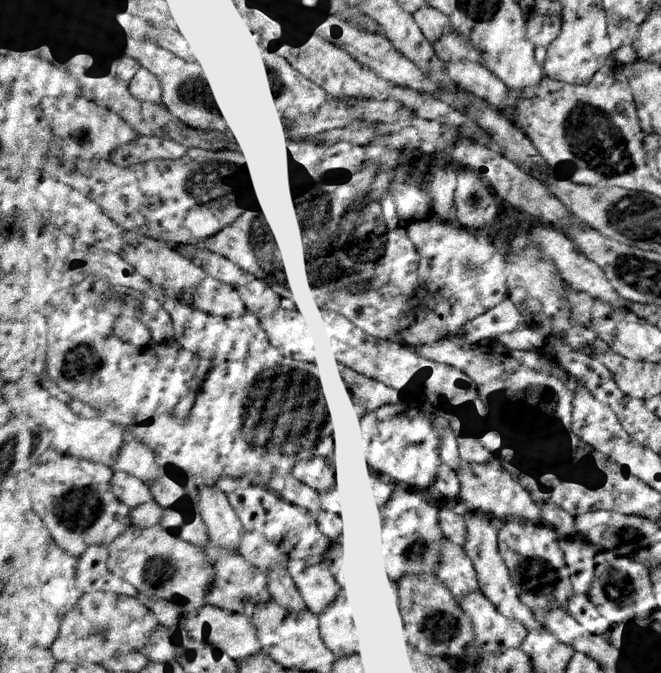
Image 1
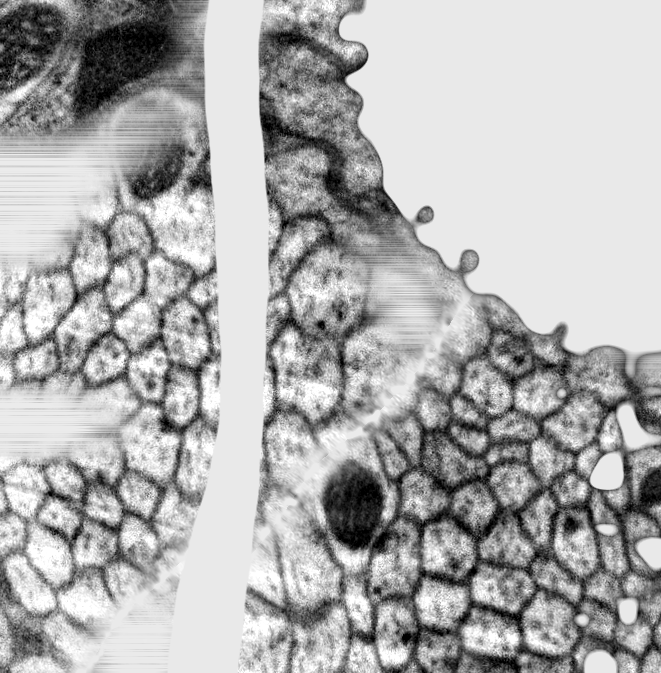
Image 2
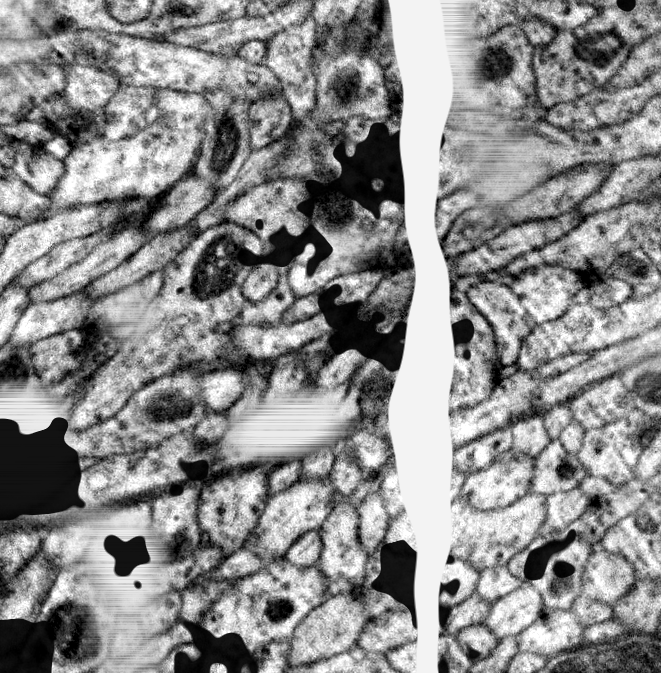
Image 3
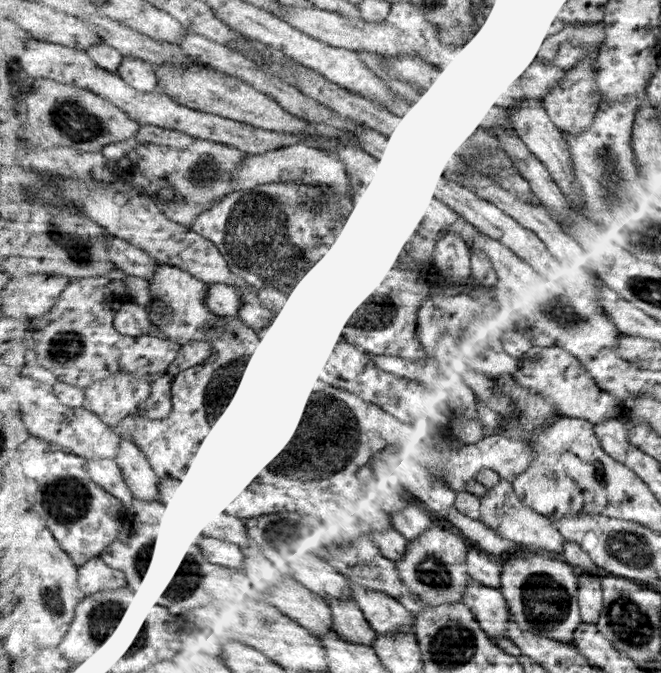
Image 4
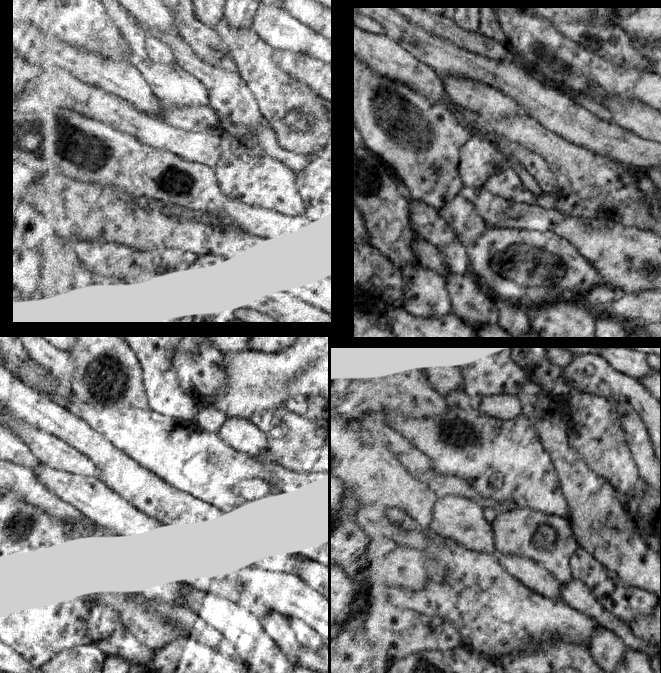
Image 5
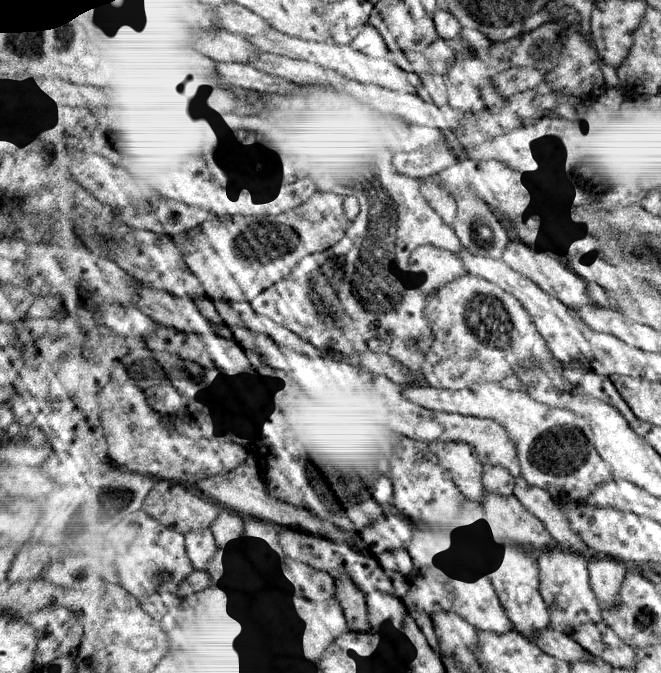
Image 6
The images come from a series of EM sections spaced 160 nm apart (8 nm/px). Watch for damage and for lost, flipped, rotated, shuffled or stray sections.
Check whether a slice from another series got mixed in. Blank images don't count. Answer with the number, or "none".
2

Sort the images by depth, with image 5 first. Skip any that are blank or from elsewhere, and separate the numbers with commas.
5, 4, 1, 6, 3

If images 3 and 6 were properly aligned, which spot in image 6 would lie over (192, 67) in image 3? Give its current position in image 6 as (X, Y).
(501, 120)

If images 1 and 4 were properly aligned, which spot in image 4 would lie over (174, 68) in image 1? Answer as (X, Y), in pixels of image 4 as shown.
(164, 49)

